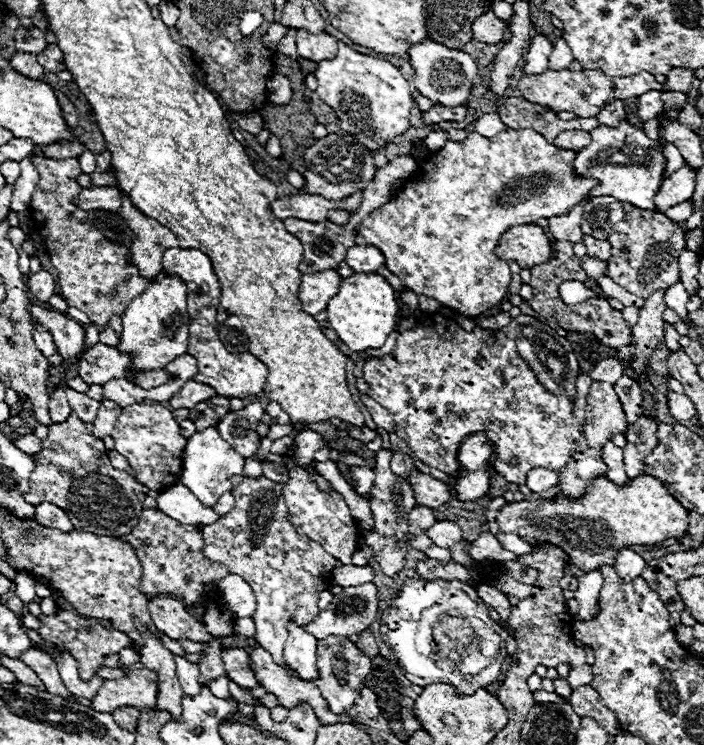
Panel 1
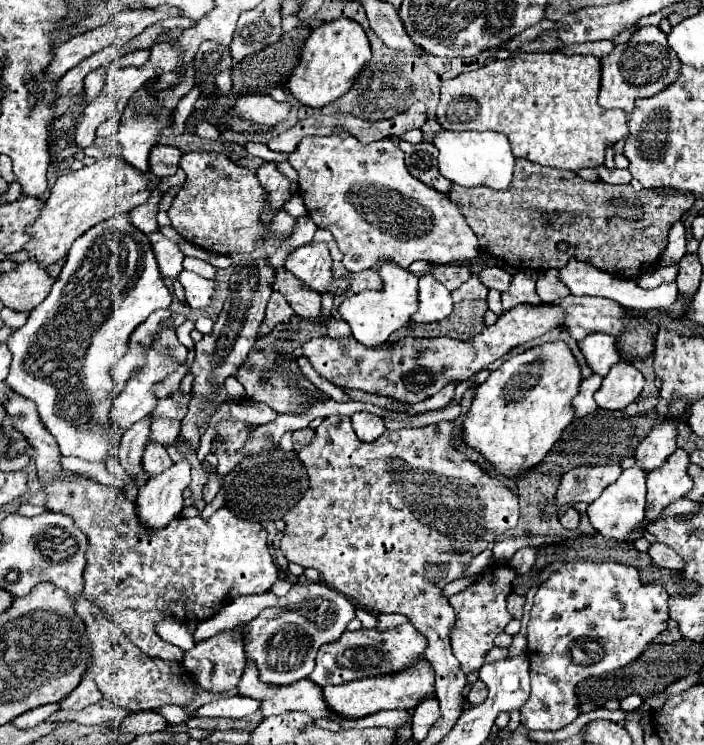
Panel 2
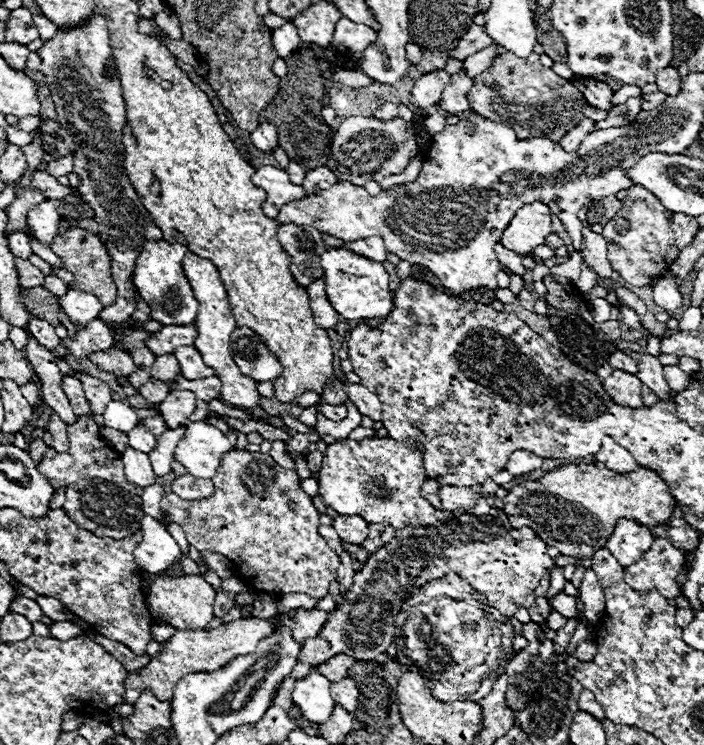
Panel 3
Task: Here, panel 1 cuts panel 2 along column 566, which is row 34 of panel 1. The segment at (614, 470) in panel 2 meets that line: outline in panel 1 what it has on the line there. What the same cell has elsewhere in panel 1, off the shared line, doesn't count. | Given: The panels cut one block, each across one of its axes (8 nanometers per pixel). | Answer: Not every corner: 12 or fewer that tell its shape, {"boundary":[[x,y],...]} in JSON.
{"boundary":[[492,8],[472,22],[472,38],[496,44],[506,26]]}

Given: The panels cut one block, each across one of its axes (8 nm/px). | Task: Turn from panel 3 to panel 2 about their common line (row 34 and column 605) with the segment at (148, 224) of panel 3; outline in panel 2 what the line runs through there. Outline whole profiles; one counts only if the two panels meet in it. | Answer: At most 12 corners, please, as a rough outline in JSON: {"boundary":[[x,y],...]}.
{"boundary":[[658,26],[600,58],[598,104],[632,112],[678,76]]}

